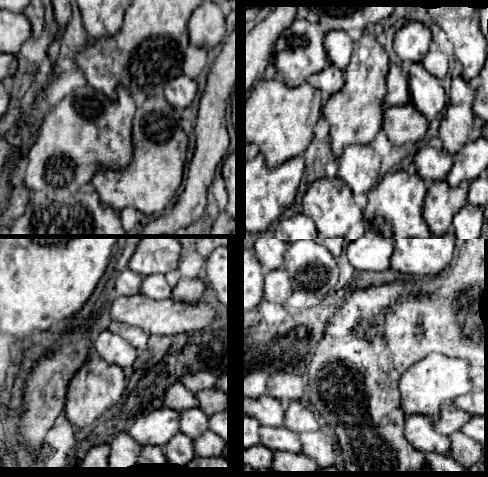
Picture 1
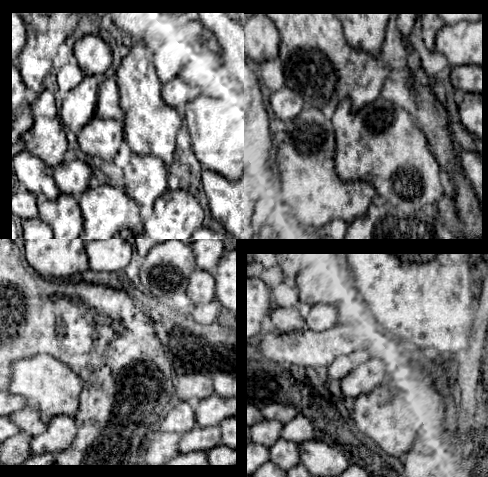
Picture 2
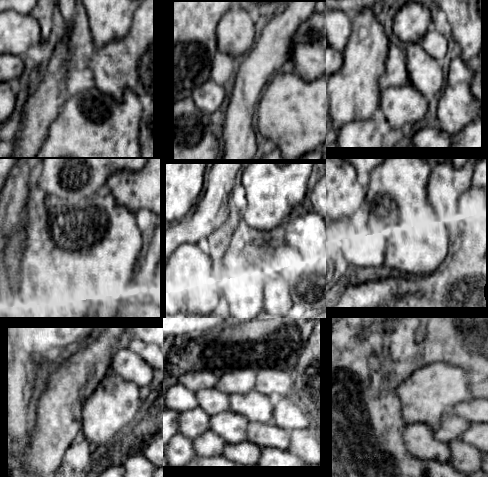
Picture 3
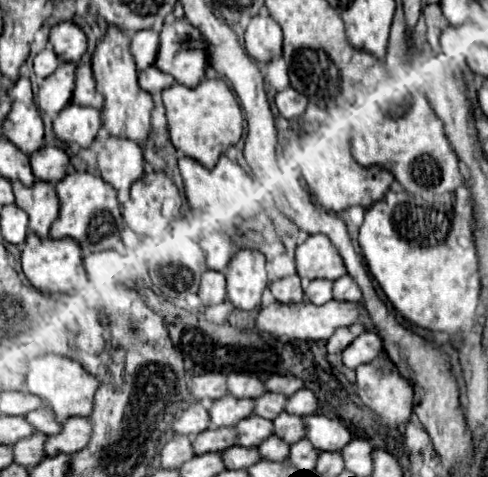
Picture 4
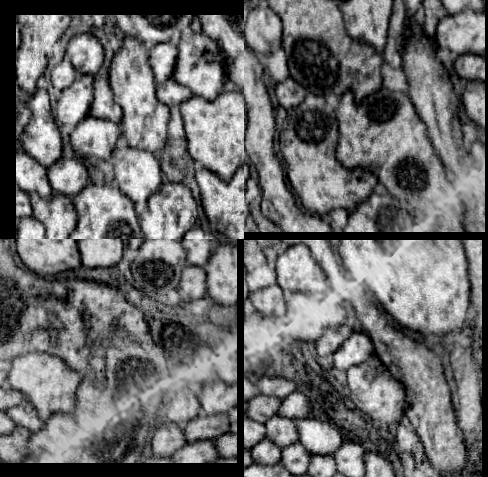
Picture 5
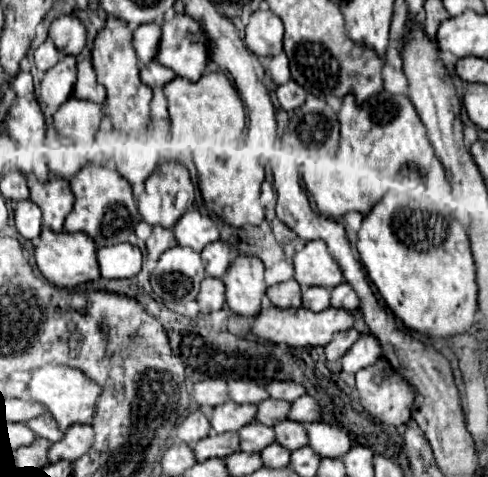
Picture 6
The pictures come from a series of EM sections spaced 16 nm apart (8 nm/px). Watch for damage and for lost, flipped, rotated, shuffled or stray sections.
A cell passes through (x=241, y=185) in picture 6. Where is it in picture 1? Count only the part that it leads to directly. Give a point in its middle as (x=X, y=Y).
(x=263, y=193)

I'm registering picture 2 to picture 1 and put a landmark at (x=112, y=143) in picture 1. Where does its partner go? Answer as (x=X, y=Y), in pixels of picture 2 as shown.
(x=355, y=155)

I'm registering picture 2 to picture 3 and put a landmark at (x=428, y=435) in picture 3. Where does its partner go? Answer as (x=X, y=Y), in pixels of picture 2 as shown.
(x=53, y=428)

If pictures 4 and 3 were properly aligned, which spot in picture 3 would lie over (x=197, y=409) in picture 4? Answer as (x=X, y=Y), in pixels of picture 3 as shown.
(x=284, y=405)

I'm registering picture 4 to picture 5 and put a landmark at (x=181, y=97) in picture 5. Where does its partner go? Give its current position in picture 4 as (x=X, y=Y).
(x=163, y=85)

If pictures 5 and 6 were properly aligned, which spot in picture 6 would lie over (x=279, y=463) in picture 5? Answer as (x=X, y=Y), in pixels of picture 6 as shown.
(x=287, y=467)

